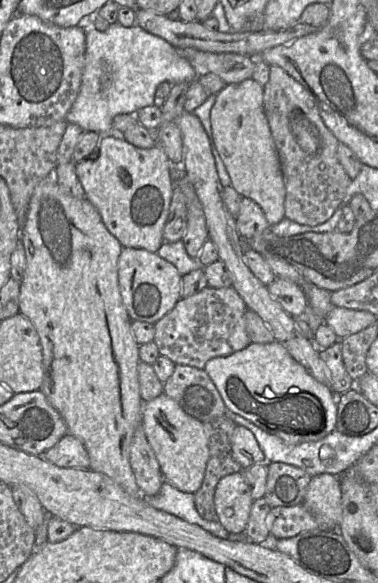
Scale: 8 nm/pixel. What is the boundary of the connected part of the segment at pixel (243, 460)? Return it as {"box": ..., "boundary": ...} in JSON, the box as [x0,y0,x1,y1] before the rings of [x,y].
{"box":[231,425,266,469],"boundary":[[[237,425],[231,436],[232,456],[242,469],[247,469],[255,463],[266,462],[254,434],[244,426]]]}

